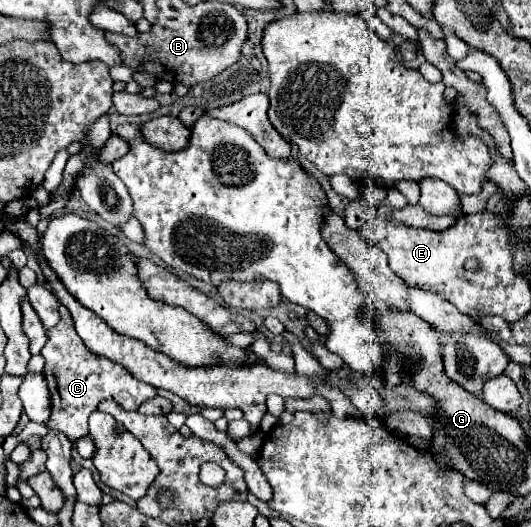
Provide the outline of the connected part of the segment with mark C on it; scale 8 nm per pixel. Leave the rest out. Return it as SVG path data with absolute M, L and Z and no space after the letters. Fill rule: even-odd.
M60 304L60 316L62 316L60 322L46 332L48 342L42 348L42 356L46 360L44 378L48 380L48 390L52 396L52 414L50 414L50 420L46 422L46 426L50 430L64 432L72 442L76 442L78 438L88 434L88 416L96 410L96 406L104 398L116 400L126 410L138 410L138 406L144 400L156 396L156 388L152 388L150 384L138 382L120 364L90 352L84 346L82 338L76 334L68 308L62 304ZM100 386L110 386L110 388L100 390Z

